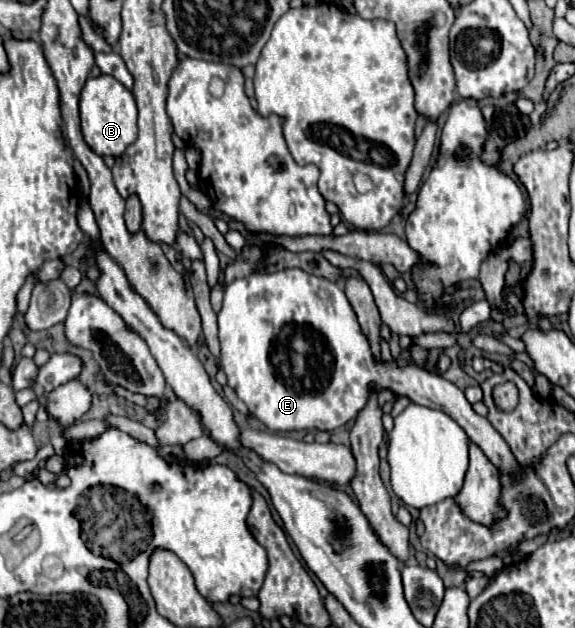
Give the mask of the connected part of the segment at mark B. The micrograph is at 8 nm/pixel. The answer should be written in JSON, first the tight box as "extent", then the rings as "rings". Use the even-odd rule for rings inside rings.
{"extent":[79,74,137,158],"rings":[[[101,74],[97,78],[89,78],[81,90],[79,110],[83,138],[99,156],[119,158],[137,140],[137,104],[133,92],[113,76]]]}

